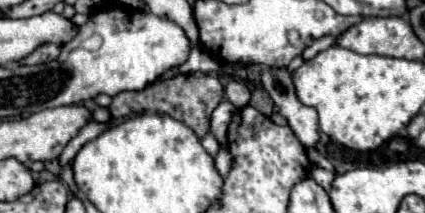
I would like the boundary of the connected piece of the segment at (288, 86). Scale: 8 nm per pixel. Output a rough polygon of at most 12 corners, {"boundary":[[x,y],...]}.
{"boundary":[[271,68],[261,84],[305,148],[319,142],[317,110],[299,102],[291,72]]}

